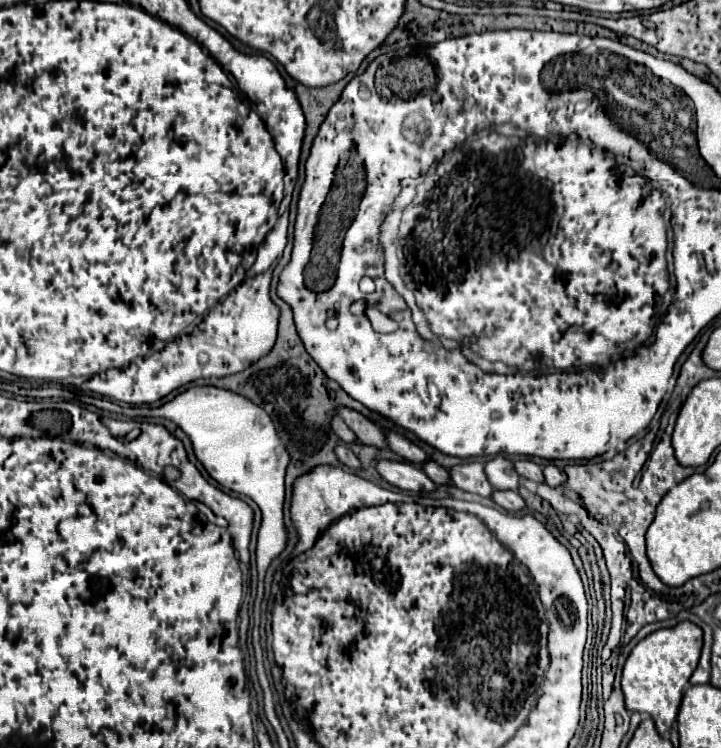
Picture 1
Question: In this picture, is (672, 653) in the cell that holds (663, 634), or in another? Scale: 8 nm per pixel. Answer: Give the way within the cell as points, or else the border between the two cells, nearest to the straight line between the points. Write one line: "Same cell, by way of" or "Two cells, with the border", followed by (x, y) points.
Same cell, by way of (673, 639)

